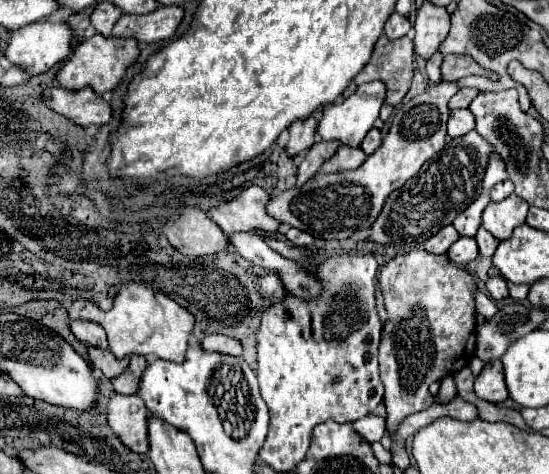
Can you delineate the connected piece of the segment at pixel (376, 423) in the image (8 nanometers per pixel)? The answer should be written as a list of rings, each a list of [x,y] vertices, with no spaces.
[[[366,415],[352,425],[368,441],[380,441],[380,437],[386,433],[386,421],[380,415]]]

